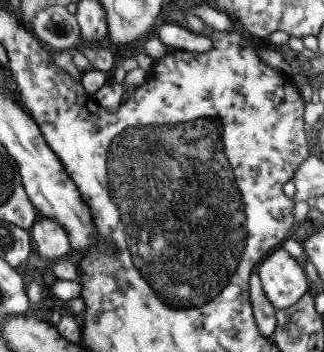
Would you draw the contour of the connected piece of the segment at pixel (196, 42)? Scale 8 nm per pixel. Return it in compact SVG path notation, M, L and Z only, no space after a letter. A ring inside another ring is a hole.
M165 23L155 34L165 46L190 52L203 53L209 51L214 44L211 38L189 31L179 23Z

